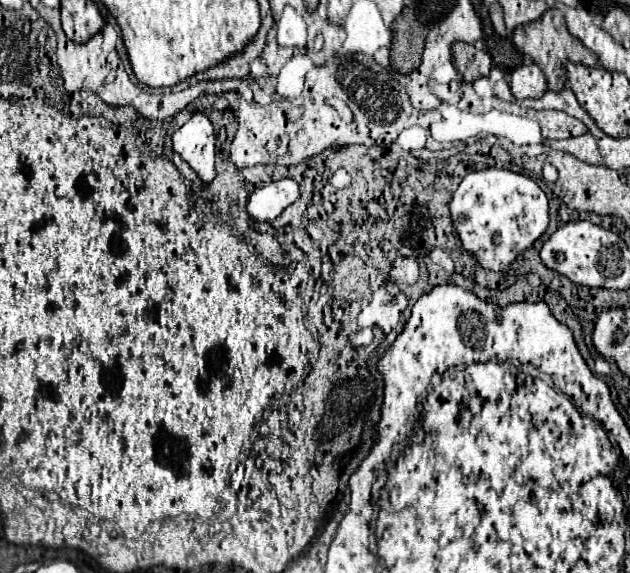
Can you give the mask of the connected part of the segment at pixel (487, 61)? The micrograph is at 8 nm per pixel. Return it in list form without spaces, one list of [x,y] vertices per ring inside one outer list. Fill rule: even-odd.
[[[463,42],[453,44],[453,60],[457,72],[463,76],[463,82],[475,82],[477,78],[489,76],[493,68],[491,56],[485,50],[477,50],[475,46]]]

